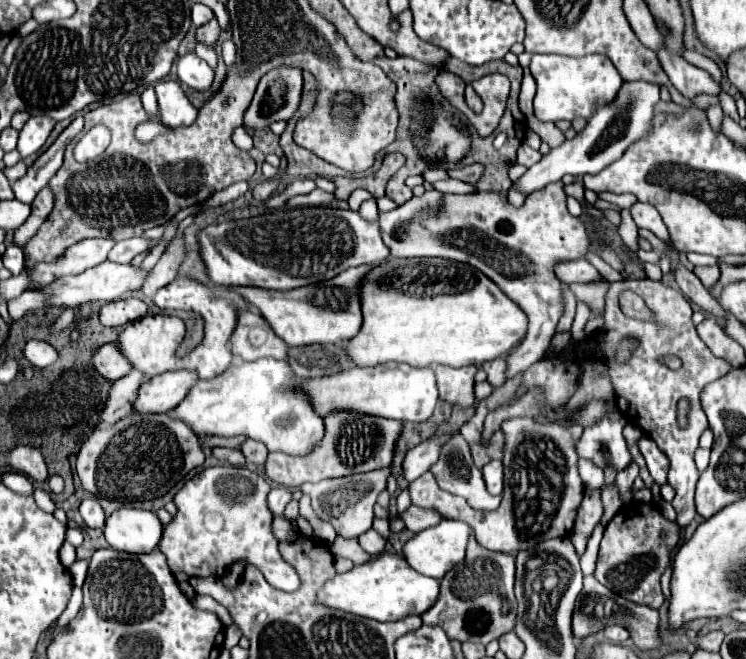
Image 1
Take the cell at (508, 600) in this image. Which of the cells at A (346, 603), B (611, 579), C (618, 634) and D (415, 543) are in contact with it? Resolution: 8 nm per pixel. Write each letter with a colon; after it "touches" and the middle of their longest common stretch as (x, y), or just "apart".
A: touches (435, 600)
B: apart
C: apart
D: touches (461, 560)

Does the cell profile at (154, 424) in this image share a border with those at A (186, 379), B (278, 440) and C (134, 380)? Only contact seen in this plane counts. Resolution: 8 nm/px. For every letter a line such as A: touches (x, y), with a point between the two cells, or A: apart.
A: touches (151, 413)
B: touches (184, 422)
C: touches (117, 420)

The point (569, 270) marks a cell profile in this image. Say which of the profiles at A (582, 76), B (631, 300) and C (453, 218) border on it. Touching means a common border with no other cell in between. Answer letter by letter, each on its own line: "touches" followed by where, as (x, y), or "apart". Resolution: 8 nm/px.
A: apart
B: apart
C: touches (565, 262)

